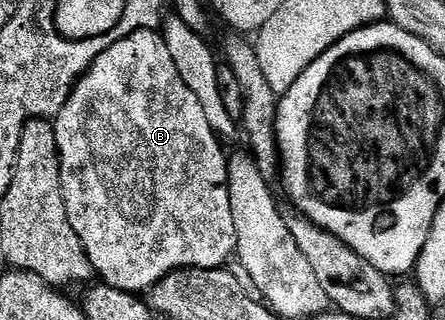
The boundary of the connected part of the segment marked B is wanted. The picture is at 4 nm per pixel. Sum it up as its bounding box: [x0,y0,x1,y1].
[53,28,236,294]

